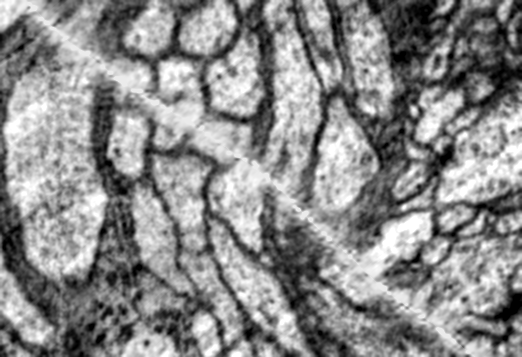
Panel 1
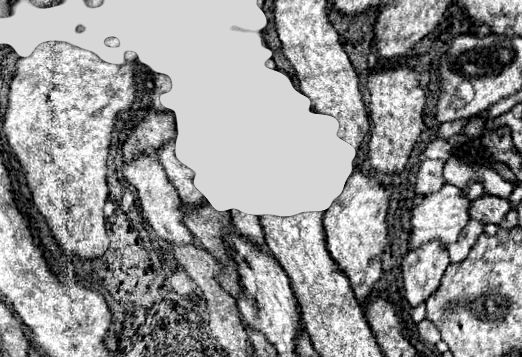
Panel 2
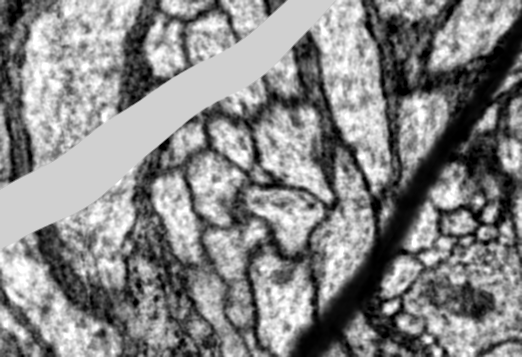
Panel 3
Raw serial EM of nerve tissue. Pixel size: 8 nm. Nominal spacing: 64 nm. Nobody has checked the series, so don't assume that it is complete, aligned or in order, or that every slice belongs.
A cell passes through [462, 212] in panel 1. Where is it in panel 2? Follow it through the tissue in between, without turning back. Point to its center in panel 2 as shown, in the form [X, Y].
[492, 209]

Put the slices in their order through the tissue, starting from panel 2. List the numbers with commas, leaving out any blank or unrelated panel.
2, 3, 1

